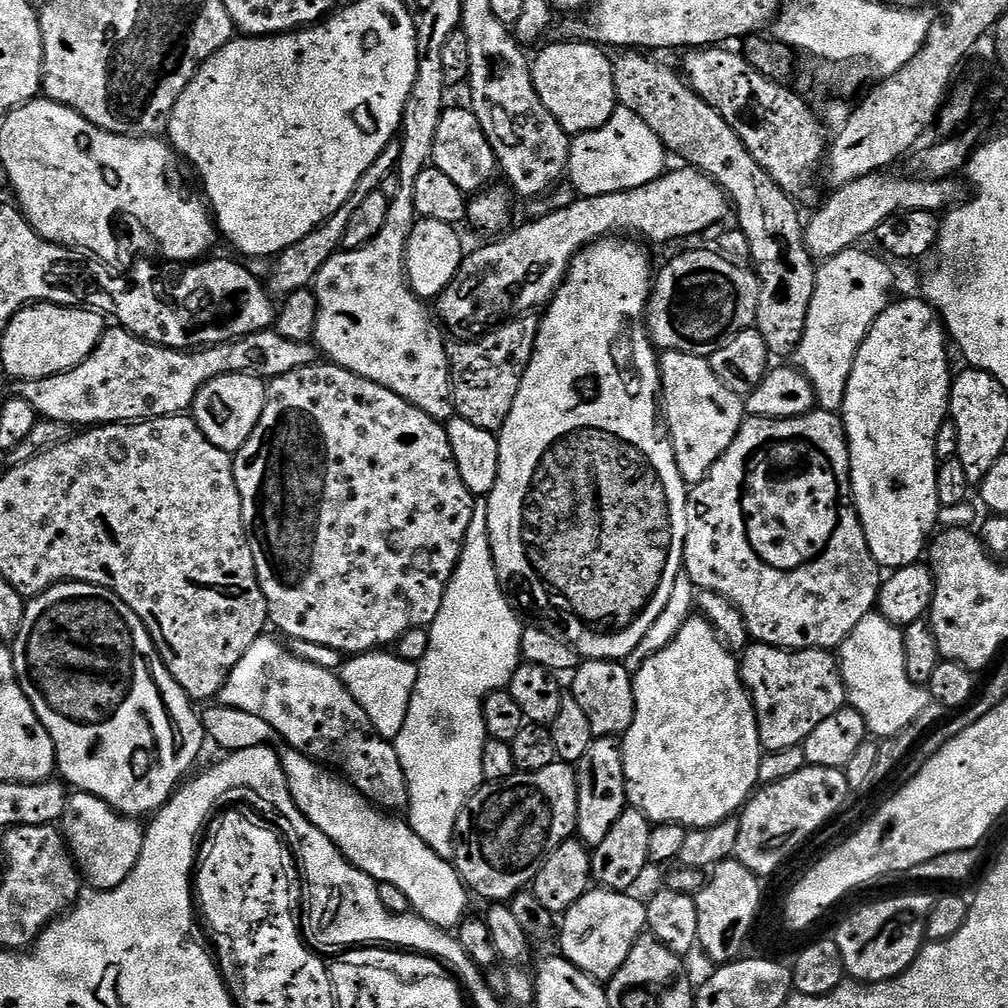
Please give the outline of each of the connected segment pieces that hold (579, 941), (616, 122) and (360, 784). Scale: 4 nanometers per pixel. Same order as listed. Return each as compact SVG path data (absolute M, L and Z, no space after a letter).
M599 886L593 887L574 906L570 906L567 912L563 913L562 923L558 928L560 936L559 951L563 957L568 959L576 967L580 967L586 974L590 975L599 982L607 982L617 970L626 962L630 955L631 948L641 936L641 933L648 926L648 910L643 899L635 900L628 892L611 892L608 888Z
M617 107L616 113L604 123L604 127L581 132L572 140L566 176L569 181L572 179L571 187L580 196L634 190L664 175L664 156L666 149L658 134L654 134L646 122L636 119L630 110Z
M271 634L260 636L250 642L250 650L238 658L238 662L230 670L226 682L220 688L219 703L226 708L246 710L246 714L254 714L262 718L272 727L277 737L281 736L289 748L296 748L303 756L309 756L329 769L335 770L348 783L362 793L366 799L372 801L381 810L400 810L408 807L408 783L406 774L402 770L402 762L396 753L393 741L383 740L378 730L370 722L366 710L350 694L335 671L323 668L312 660L303 660L295 656L288 648L283 648Z

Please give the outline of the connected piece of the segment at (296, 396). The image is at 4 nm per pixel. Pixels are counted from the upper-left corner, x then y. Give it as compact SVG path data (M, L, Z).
M331 362L307 364L290 374L273 376L267 389L262 418L258 418L254 434L250 434L234 454L232 469L242 498L248 545L254 554L258 582L268 603L269 621L304 644L348 652L344 654L384 650L400 641L411 628L427 629L434 618L438 618L438 610L442 610L442 598L460 561L466 530L470 530L470 518L474 514L474 497L470 490L466 490L462 474L458 474L458 462L454 462L450 450L447 427L430 414L418 410L418 406L406 402L406 398L394 394L394 390L386 390L386 386L378 386L378 382L370 382L370 378L362 378Z

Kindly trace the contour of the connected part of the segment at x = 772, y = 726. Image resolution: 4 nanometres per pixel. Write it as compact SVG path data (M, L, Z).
M752 642L738 663L744 687L756 708L761 749L773 752L803 745L818 722L845 707L848 691L840 673L840 661L831 651L807 648L789 652L787 648Z

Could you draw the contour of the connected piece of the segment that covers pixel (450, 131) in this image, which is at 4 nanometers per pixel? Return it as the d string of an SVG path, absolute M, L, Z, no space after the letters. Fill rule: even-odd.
M445 107L438 122L437 133L434 134L431 167L442 170L446 178L454 181L454 186L466 194L483 192L497 179L498 165L496 155L478 122L471 107Z

